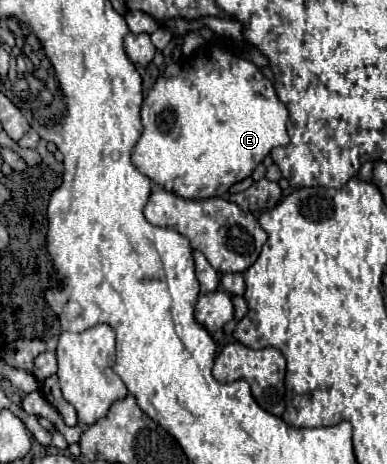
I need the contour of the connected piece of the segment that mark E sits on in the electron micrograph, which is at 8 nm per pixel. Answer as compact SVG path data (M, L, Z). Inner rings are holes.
M212 49L208 55L202 55L198 59L192 59L188 63L182 65L182 71L176 75L176 77L170 77L170 79L158 79L156 85L152 87L150 95L144 99L142 103L142 125L144 125L144 131L142 131L142 137L140 141L136 143L134 147L134 153L132 153L132 161L134 165L146 173L154 183L162 185L166 191L172 191L184 199L208 199L208 197L220 197L224 195L234 183L246 179L252 175L252 171L262 163L262 159L274 149L274 147L280 147L280 145L286 145L290 139L288 139L288 109L286 105L278 99L276 91L274 91L274 85L272 81L268 81L262 71L250 63L248 59L240 57L240 55L234 55L234 53L226 53L226 51L220 51L220 49Z

